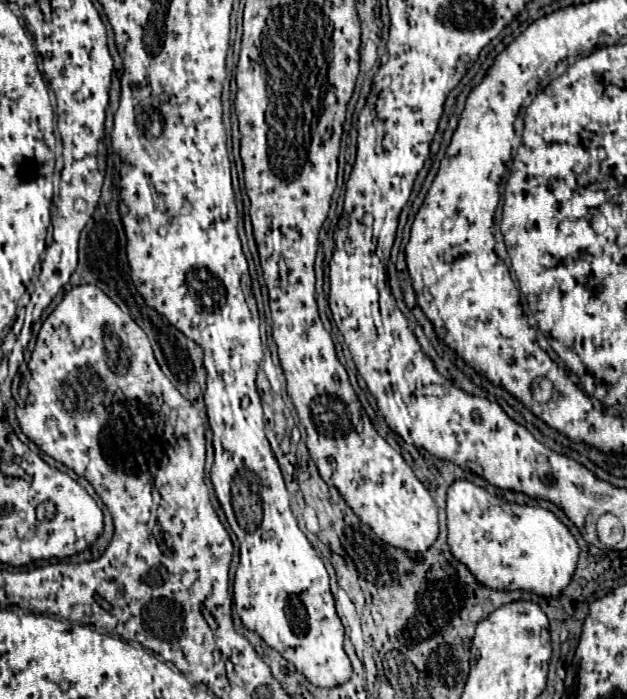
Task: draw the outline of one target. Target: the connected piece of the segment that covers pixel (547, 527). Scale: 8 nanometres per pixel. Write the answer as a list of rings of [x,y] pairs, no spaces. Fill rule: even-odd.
[[[454,481],[448,489],[448,547],[464,563],[478,583],[498,589],[524,589],[540,597],[560,597],[572,581],[578,563],[578,543],[554,513],[542,507],[510,505],[512,513],[502,509],[504,501],[492,497],[486,489],[470,481]]]

